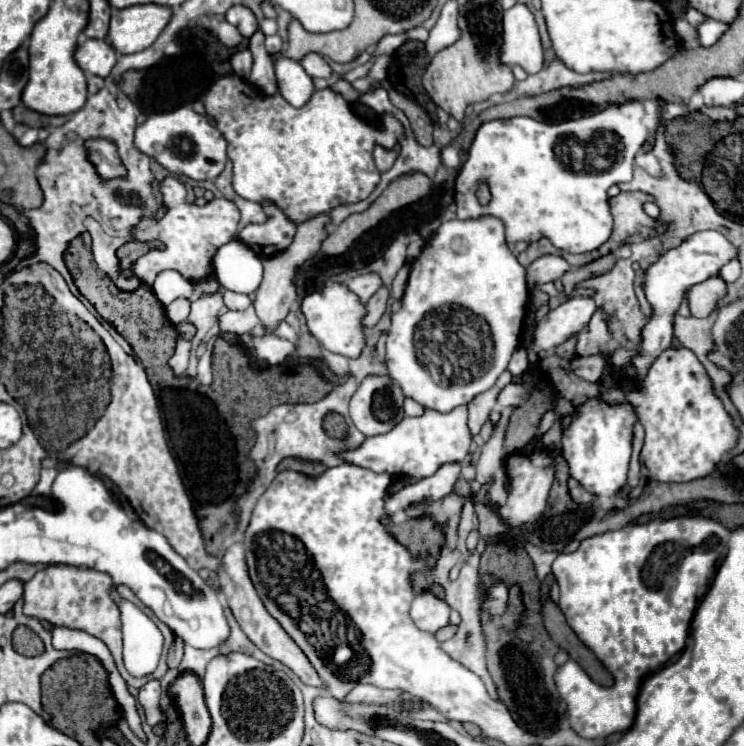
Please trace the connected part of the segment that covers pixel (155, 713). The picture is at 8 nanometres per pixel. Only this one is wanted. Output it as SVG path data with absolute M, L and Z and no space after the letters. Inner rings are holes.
M149 680L139 690L137 700L147 712L147 724L157 724L157 722L165 720L165 714L159 710L159 680Z

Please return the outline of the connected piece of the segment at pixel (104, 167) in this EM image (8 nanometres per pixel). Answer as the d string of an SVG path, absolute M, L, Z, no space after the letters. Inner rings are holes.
M91 140L87 142L89 148L89 158L91 162L95 162L101 178L115 178L115 176L123 176L125 170L115 154L115 146L111 146L111 142L103 142L103 140Z

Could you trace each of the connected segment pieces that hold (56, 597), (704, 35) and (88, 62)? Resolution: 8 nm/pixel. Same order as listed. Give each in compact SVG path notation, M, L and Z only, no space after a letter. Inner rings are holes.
M47 566L45 570L39 570L39 574L35 574L29 582L25 582L25 590L23 590L23 614L29 618L37 618L37 620L47 620L53 626L63 626L63 628L71 628L71 630L83 630L99 640L103 640L107 644L107 648L113 654L115 666L121 672L121 676L127 680L129 686L141 688L149 678L135 678L131 676L121 660L121 614L119 608L115 604L115 600L111 598L111 588L113 582L107 574L103 572L95 572L89 568L75 568L75 566ZM105 582L105 612L99 612L99 600L91 596L89 588L91 584L101 584Z
M715 24L715 28L709 28L709 26L707 26L707 30L705 30L705 26L703 26L703 28L701 28L701 44L703 44L703 46L715 44L725 30L727 30L727 24Z
M85 40L75 50L75 62L83 72L107 78L117 62L117 52L107 40Z

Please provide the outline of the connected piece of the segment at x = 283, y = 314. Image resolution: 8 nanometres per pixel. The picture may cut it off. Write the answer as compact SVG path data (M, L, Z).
M325 214L303 222L303 224L299 226L297 234L295 234L293 244L291 244L287 250L283 250L283 252L279 252L279 254L263 260L263 270L265 270L265 274L263 274L263 282L261 282L259 290L255 292L255 302L253 302L253 306L255 306L255 312L257 312L257 316L259 316L259 320L261 320L263 328L265 328L265 334L273 334L273 330L287 318L287 314L289 314L289 310L291 310L291 302L297 298L295 284L293 284L295 270L297 270L305 260L309 260L311 256L317 254L323 238L327 236L327 230L325 230L325 224L327 224L327 222L329 222L329 218L327 218Z

